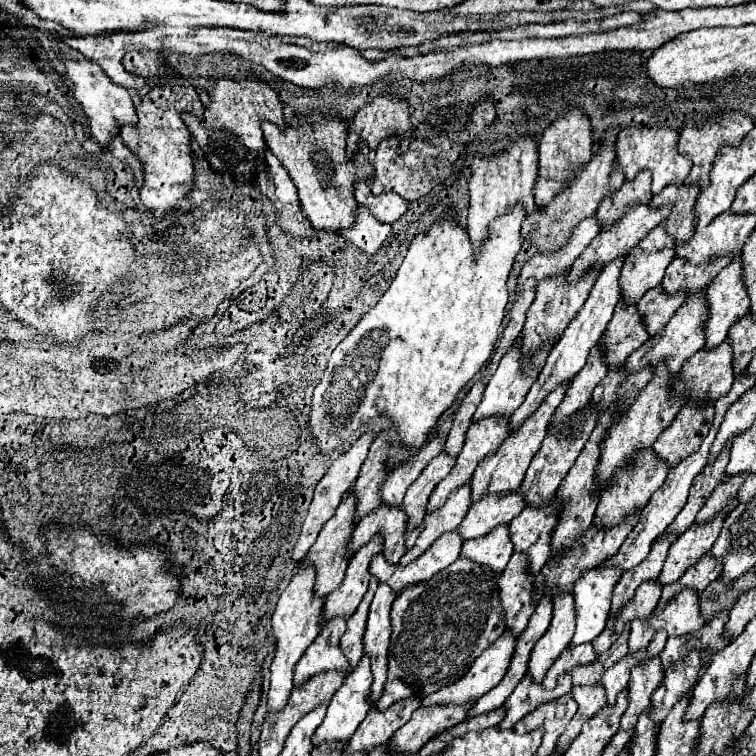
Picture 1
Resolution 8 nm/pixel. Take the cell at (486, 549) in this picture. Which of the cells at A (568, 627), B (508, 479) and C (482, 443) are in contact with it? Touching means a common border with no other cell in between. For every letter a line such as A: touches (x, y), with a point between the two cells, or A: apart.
A: apart
B: apart
C: apart

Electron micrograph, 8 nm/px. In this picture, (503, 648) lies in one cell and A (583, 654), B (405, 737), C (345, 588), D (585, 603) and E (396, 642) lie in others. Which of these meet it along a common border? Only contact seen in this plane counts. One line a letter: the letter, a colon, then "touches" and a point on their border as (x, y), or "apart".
A: apart
B: touches (447, 703)
C: apart
D: apart
E: touches (468, 669)

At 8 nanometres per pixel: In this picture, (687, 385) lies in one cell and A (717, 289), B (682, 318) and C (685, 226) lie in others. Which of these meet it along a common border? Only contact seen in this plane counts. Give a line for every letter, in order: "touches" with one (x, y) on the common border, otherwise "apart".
A: touches (716, 345)
B: touches (689, 358)
C: apart

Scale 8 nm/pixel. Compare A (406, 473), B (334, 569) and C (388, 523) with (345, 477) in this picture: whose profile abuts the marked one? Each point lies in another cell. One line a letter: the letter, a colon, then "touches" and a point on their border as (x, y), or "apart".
A: apart
B: touches (325, 522)
C: apart

